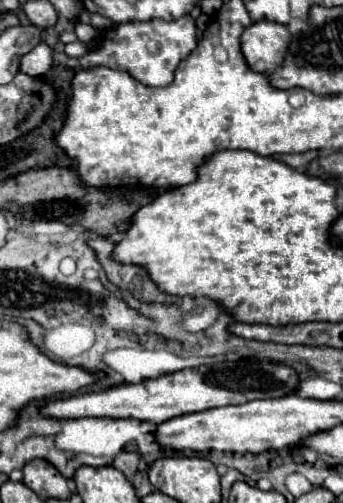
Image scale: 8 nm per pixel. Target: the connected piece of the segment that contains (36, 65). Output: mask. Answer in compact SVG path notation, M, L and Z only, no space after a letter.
M46 43L36 45L20 59L20 71L30 77L42 77L52 67L52 49Z

